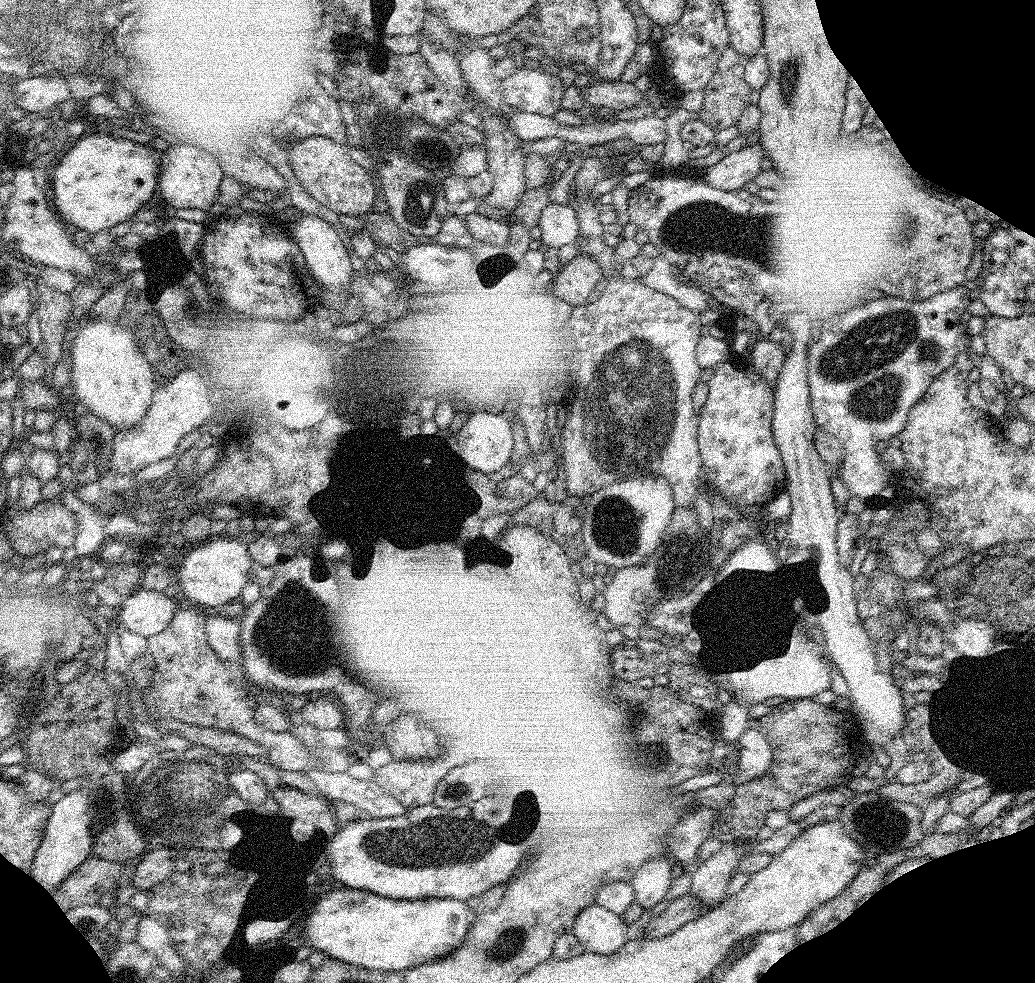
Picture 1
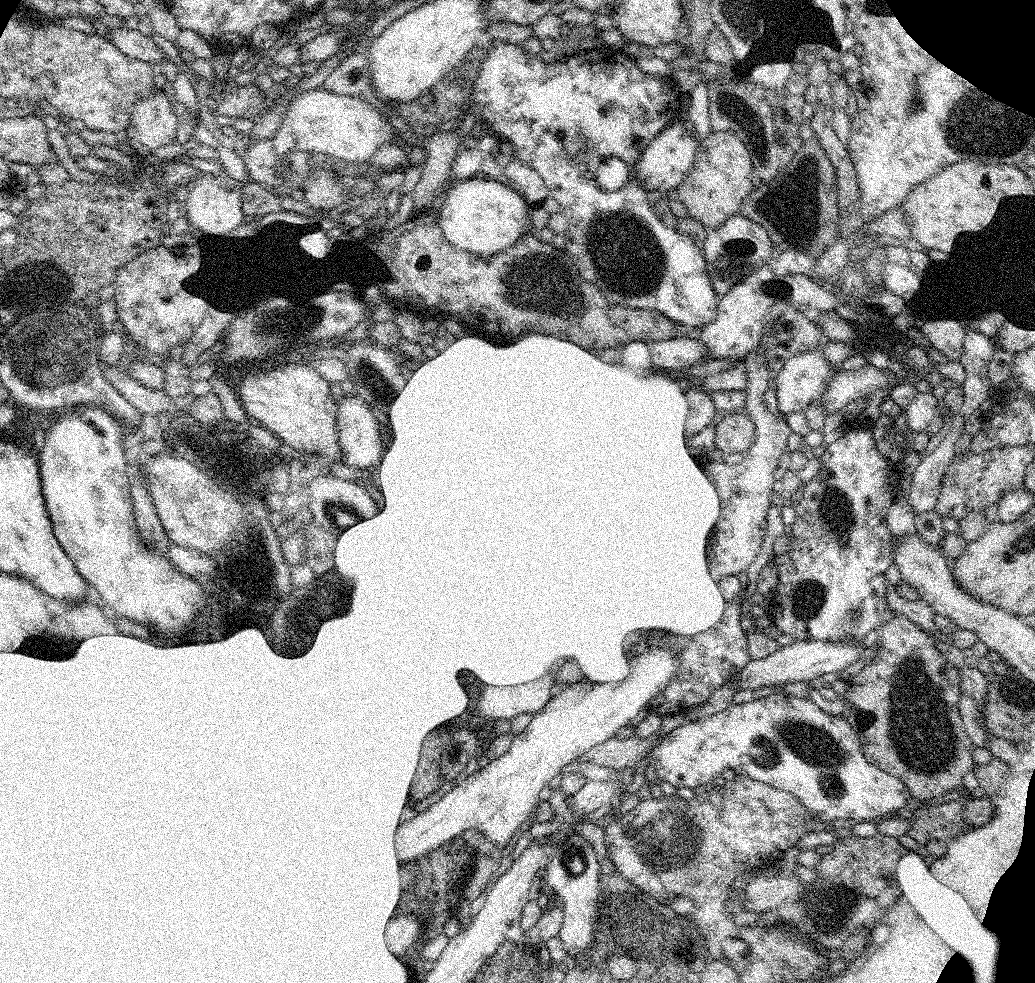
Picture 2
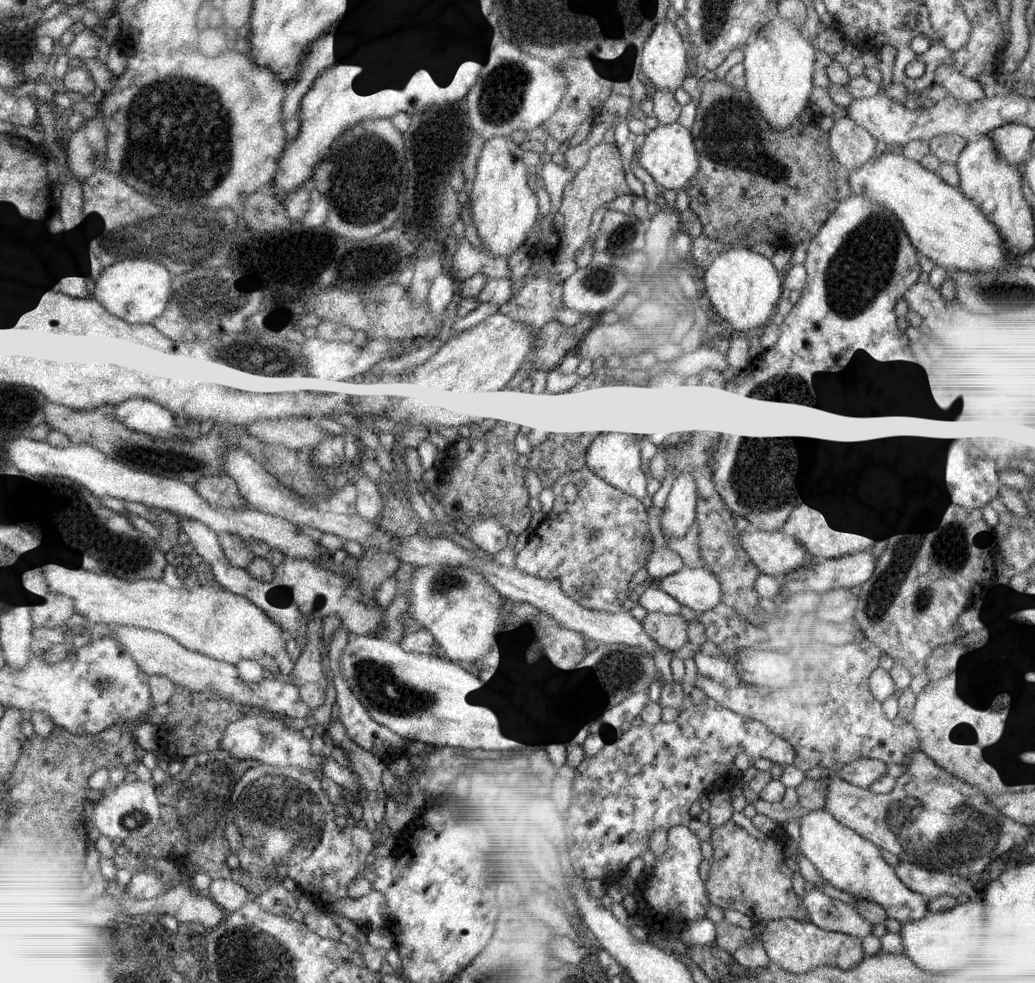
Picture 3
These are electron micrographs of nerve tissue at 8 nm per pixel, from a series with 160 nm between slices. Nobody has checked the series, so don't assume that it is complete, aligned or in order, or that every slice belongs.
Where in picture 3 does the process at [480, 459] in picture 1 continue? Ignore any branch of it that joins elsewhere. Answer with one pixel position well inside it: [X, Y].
[614, 456]

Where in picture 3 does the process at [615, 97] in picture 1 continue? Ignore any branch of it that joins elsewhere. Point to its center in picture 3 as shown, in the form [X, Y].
[863, 773]

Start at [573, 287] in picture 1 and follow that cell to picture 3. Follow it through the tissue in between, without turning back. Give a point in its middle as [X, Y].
[668, 630]

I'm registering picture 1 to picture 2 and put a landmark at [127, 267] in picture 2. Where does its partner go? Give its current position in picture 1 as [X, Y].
[139, 709]

